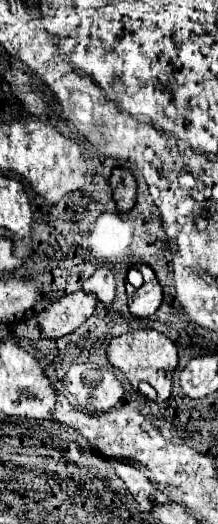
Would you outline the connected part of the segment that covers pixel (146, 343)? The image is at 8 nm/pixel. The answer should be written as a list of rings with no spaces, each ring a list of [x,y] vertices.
[[[139,328],[139,330],[129,330],[127,334],[115,336],[109,346],[107,346],[107,358],[109,362],[119,368],[127,380],[137,386],[141,380],[149,382],[157,390],[157,398],[163,402],[171,394],[171,376],[173,370],[177,368],[177,346],[161,332],[149,330],[149,328]]]

